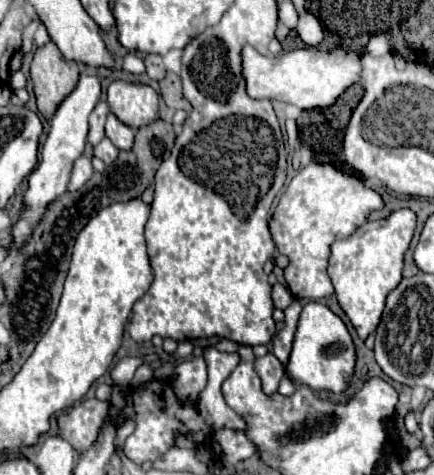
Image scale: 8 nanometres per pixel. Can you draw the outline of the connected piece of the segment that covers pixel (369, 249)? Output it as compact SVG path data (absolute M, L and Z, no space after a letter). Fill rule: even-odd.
M404 208L392 212L384 220L366 222L350 238L332 244L328 274L336 288L336 298L340 308L346 312L348 320L354 324L362 340L366 340L368 334L376 332L386 296L402 280L404 252L410 246L414 228L416 228L416 214Z

